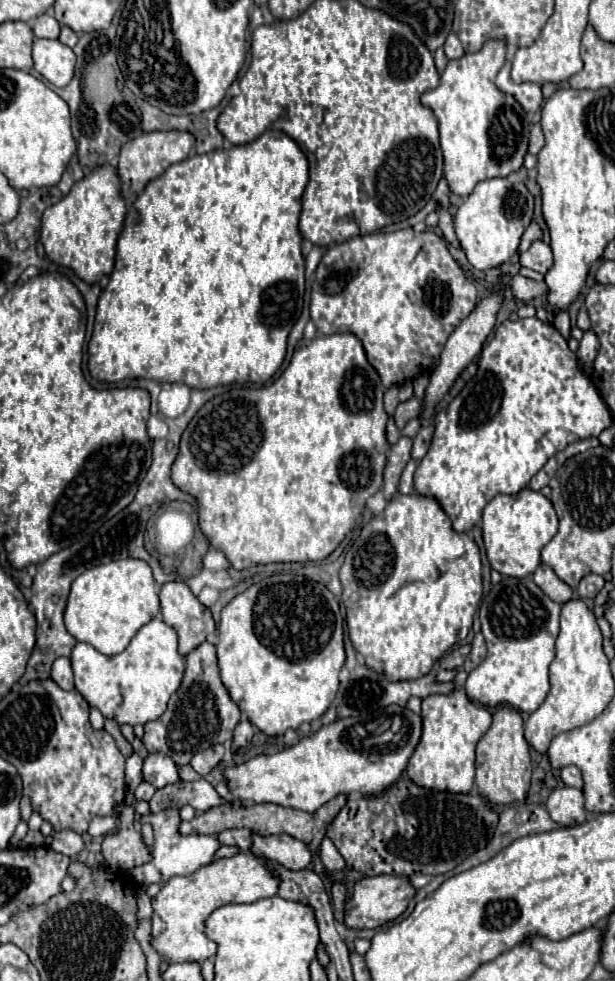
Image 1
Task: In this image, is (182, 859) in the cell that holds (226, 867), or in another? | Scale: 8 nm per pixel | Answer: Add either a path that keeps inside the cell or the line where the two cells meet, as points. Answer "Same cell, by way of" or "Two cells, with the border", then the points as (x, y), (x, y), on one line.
Two cells, with the border (162, 885), (165, 885), (175, 876), (190, 876), (199, 868), (207, 866), (207, 864), (213, 861)

